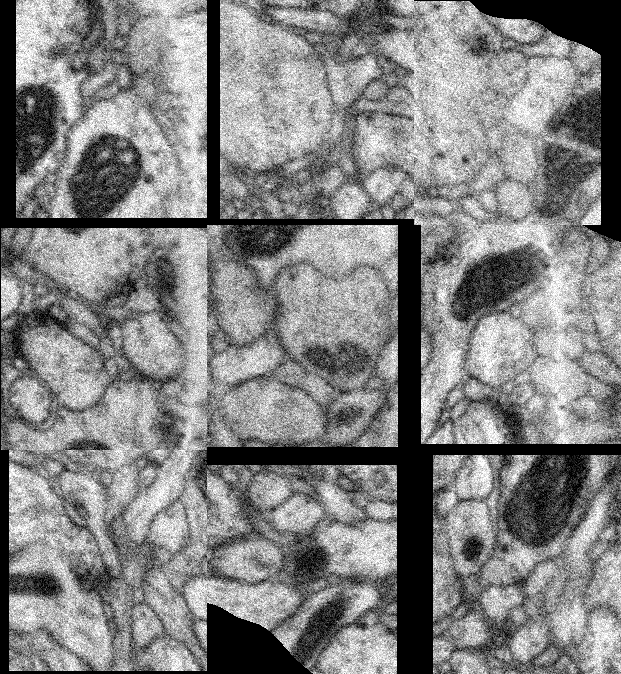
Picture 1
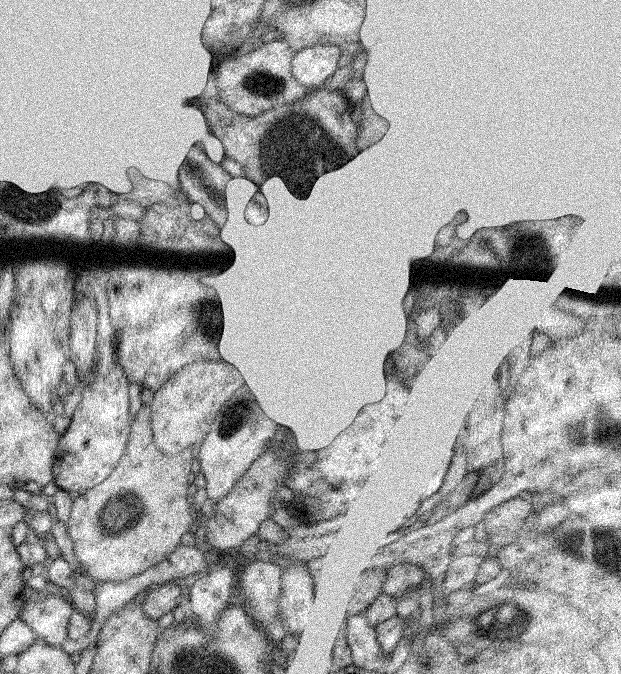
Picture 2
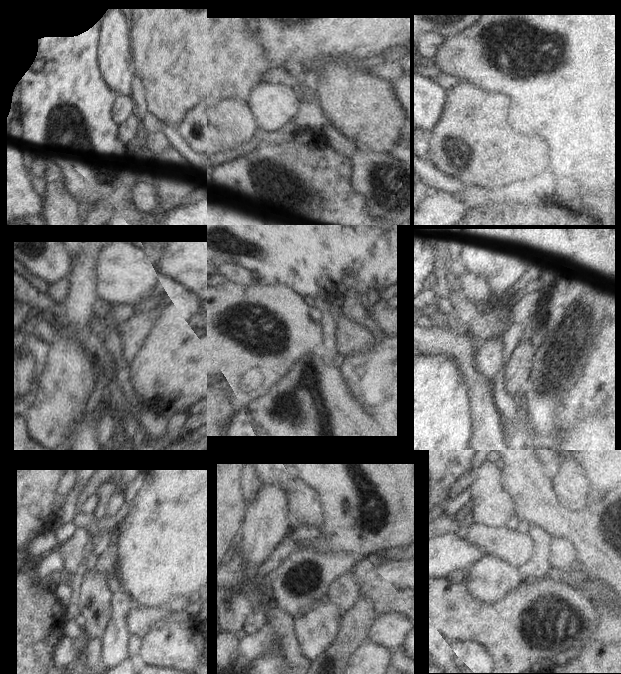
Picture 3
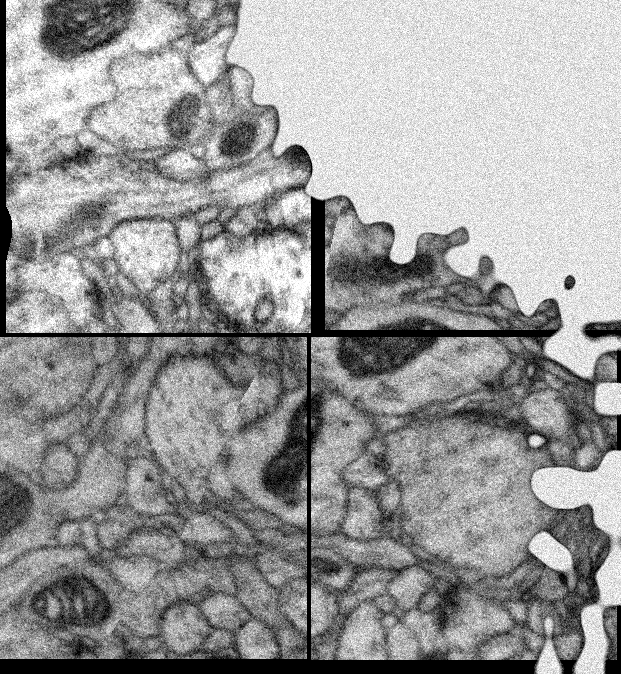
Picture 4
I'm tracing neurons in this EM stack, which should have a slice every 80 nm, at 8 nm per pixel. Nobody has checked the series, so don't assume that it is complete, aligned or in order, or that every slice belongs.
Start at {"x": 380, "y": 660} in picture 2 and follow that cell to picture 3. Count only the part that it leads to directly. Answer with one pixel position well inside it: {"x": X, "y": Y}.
{"x": 388, "y": 630}

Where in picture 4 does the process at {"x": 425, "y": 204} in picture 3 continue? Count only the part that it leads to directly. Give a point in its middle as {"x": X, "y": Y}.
{"x": 180, "y": 165}

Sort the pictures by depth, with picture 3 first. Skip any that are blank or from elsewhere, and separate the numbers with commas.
3, 4, 1, 2

